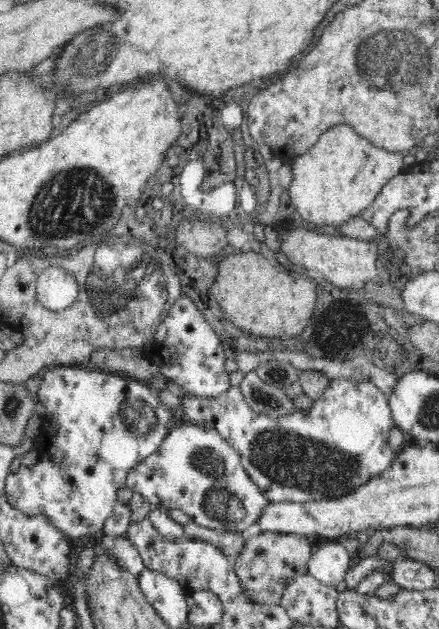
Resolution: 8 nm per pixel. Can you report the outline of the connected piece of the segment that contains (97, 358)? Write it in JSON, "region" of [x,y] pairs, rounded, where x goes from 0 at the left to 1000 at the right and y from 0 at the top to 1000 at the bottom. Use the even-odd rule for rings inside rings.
{"region":[[[223,550],[207,563],[200,574],[210,580],[228,582],[251,593],[287,591],[317,606],[339,609],[355,599],[378,603],[380,609],[401,609],[392,601],[374,598],[364,582],[337,566],[330,553],[253,553]]]}

